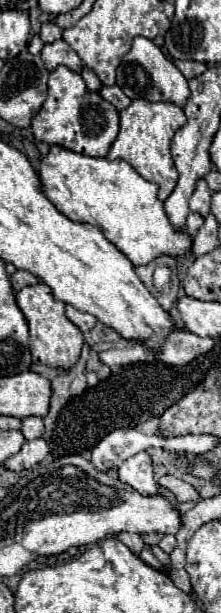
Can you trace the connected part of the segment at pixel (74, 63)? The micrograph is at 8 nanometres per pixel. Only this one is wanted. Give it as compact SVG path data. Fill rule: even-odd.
M62 38L56 40L56 42L44 44L44 48L42 48L42 60L44 60L48 72L52 72L60 64L70 68L70 70L74 70L74 72L82 70L82 60L78 58L78 54Z

